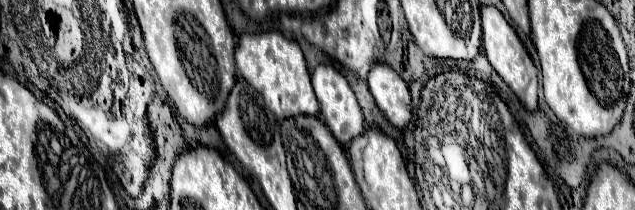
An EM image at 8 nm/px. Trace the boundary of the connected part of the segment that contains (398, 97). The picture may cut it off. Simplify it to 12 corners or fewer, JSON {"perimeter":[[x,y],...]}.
{"perimeter":[[385,63],[367,83],[381,113],[403,129],[413,115],[407,83]]}

